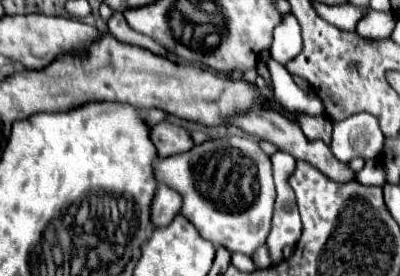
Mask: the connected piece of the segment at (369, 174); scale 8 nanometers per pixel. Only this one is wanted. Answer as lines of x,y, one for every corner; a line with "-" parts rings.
366,160
366,166
356,174
356,180
360,180
362,184
384,186
384,170
380,168
380,164
376,164
376,160

